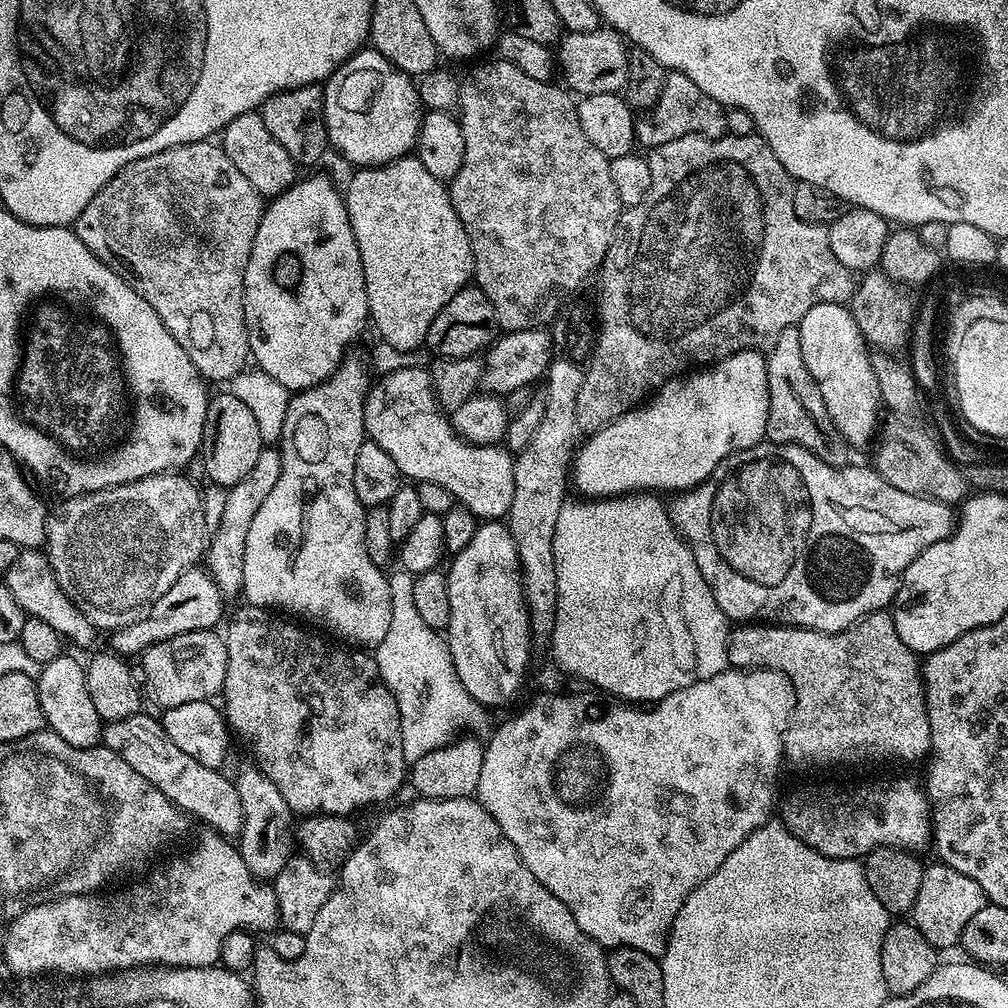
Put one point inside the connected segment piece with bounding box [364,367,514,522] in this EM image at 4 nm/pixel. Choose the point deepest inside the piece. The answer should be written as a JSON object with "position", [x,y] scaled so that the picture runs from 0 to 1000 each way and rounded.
{"position":[398,411]}

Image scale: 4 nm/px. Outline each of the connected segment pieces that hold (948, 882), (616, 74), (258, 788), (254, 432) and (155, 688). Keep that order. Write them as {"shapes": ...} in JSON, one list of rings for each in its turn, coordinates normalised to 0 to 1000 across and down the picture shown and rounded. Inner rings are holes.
{"shapes":[[[[923,856],[915,867],[915,875],[911,878],[911,891],[907,891],[907,899],[903,906],[904,916],[930,942],[948,940],[952,935],[954,923],[958,923],[958,915],[970,907],[978,896],[974,879],[966,875],[966,871],[958,871],[958,867],[950,867],[941,857]]],[[[596,26],[584,32],[563,32],[555,41],[555,48],[554,65],[555,68],[557,65],[560,69],[561,80],[559,79],[559,82],[568,92],[575,91],[576,96],[605,93],[606,91],[618,92],[623,80],[623,53],[625,48],[615,33],[602,26]]],[[[256,764],[249,765],[233,771],[236,792],[240,792],[242,805],[242,822],[238,824],[236,840],[240,855],[244,855],[244,863],[248,863],[248,867],[253,869],[255,874],[270,875],[284,859],[292,841],[292,808],[284,800],[280,788],[276,788],[276,782],[270,774]]],[[[218,387],[218,390],[211,392],[206,399],[202,419],[202,438],[200,441],[200,456],[202,452],[202,468],[214,480],[219,480],[222,486],[232,483],[244,470],[248,470],[252,458],[256,458],[258,445],[263,443],[261,435],[256,431],[256,419],[252,416],[252,407],[248,403],[243,403],[237,395],[232,395],[224,387]]],[[[210,625],[177,629],[165,637],[157,637],[153,641],[149,641],[141,648],[144,675],[142,675],[142,678],[145,680],[145,683],[145,678],[147,678],[147,683],[151,686],[152,692],[159,697],[158,701],[160,703],[172,702],[173,700],[185,700],[185,696],[209,695],[221,688],[222,678],[224,677],[226,646],[222,640],[221,630],[215,629],[215,631],[213,631],[214,629],[215,628]]]]}

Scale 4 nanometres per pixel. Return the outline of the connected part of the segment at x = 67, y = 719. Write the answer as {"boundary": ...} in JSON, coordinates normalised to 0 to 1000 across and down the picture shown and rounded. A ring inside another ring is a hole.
{"boundary":[[[61,649],[54,653],[54,657],[43,660],[40,670],[35,672],[44,716],[51,725],[58,728],[58,732],[65,732],[69,740],[94,742],[101,734],[101,715],[97,704],[93,704],[89,685],[85,685],[84,660],[67,650]]]}

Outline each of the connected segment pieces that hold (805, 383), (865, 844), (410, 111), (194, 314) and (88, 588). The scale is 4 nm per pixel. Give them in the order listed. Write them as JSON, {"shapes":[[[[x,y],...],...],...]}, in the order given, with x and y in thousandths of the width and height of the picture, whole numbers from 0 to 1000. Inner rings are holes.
{"shapes":[[[[793,324],[781,325],[772,331],[772,339],[760,350],[760,379],[762,380],[762,414],[760,415],[759,434],[767,440],[791,440],[804,446],[812,454],[815,454],[828,464],[842,463],[841,456],[847,451],[846,445],[835,435],[835,431],[827,423],[823,411],[819,407],[819,399],[815,399],[815,387],[812,387],[812,379],[800,367],[800,355],[796,355],[796,335]]],[[[893,770],[890,774],[865,774],[862,778],[849,778],[846,782],[828,782],[825,778],[802,778],[799,782],[790,782],[778,794],[778,799],[773,799],[772,810],[779,821],[784,823],[784,827],[788,827],[788,831],[792,831],[796,835],[800,835],[800,839],[804,839],[808,843],[812,843],[812,847],[822,849],[823,851],[831,851],[832,853],[853,853],[867,844],[868,841],[896,841],[898,845],[906,847],[916,846],[916,841],[926,836],[925,832],[925,799],[921,792],[921,787],[916,781],[913,782],[905,774]]],[[[365,46],[352,52],[320,84],[321,120],[325,130],[325,141],[334,147],[347,162],[357,167],[373,167],[385,163],[398,155],[406,154],[412,148],[413,135],[417,131],[419,104],[410,76],[391,66],[378,52]]],[[[204,138],[188,143],[178,143],[161,149],[157,153],[137,157],[132,163],[126,163],[120,171],[117,171],[101,185],[101,188],[97,188],[97,192],[93,192],[93,196],[85,204],[85,212],[80,212],[75,217],[73,229],[82,241],[85,241],[87,236],[91,238],[91,234],[95,230],[95,234],[97,236],[101,234],[111,244],[111,248],[115,248],[117,252],[131,258],[131,262],[137,266],[137,272],[141,274],[141,278],[145,282],[141,288],[141,296],[145,296],[145,300],[149,300],[149,304],[153,304],[153,308],[157,308],[157,315],[161,315],[165,327],[169,327],[169,331],[173,331],[177,343],[181,343],[181,347],[185,347],[188,359],[192,359],[199,374],[206,379],[209,377],[225,379],[232,375],[232,371],[241,369],[248,357],[246,328],[242,318],[242,269],[246,263],[248,248],[252,244],[252,232],[256,232],[256,224],[264,202],[256,192],[256,188],[252,188],[252,185],[248,185],[248,181],[244,181],[244,176],[233,167],[232,161],[228,161],[228,157],[224,157],[221,146],[217,142],[210,142],[214,141]]],[[[178,467],[157,468],[128,480],[61,495],[48,514],[46,551],[58,581],[96,625],[114,625],[143,610],[204,548],[202,500],[198,488]]]]}

